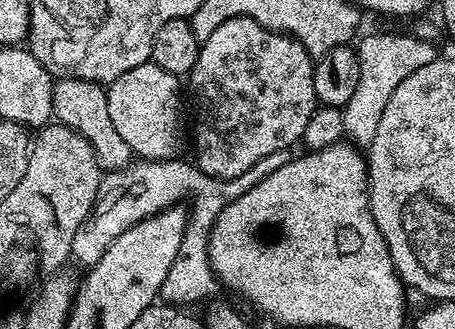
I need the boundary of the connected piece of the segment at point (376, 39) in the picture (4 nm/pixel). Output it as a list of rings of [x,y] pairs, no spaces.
[[[371,34],[365,37],[355,51],[358,56],[358,80],[356,91],[342,109],[343,128],[348,139],[360,147],[371,144],[377,132],[377,123],[385,110],[389,97],[396,91],[402,80],[431,63],[437,56],[434,43],[420,36],[401,34]]]

